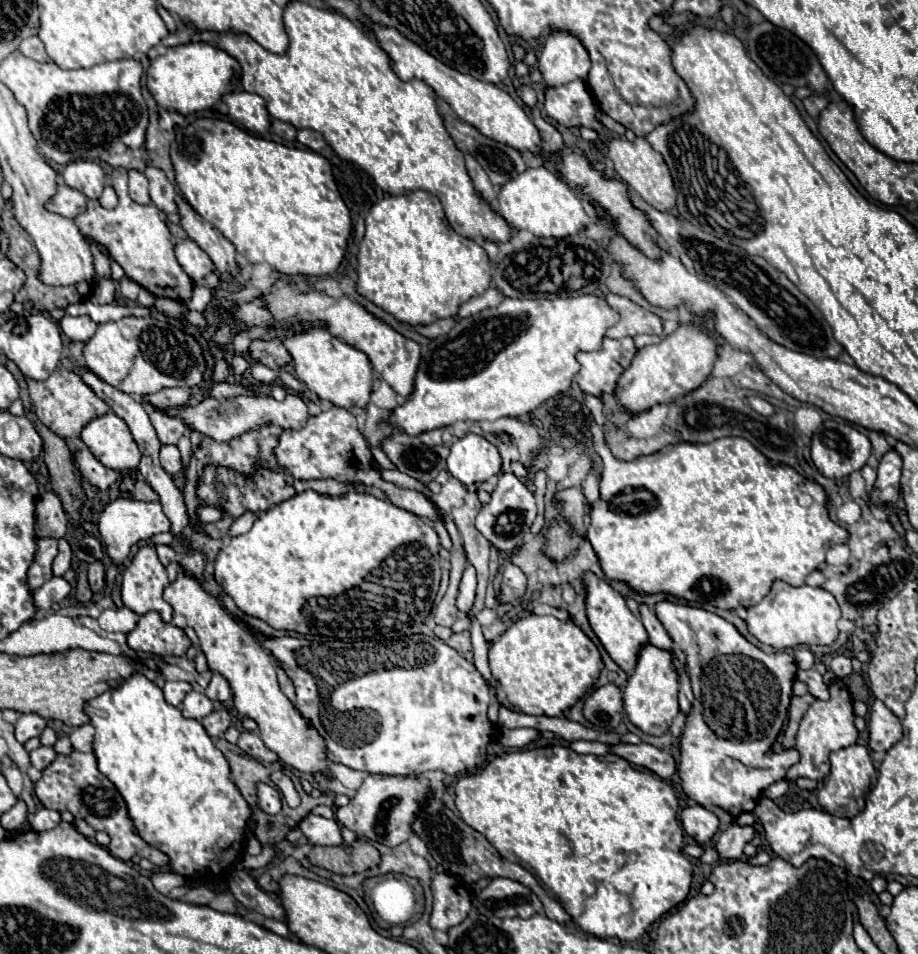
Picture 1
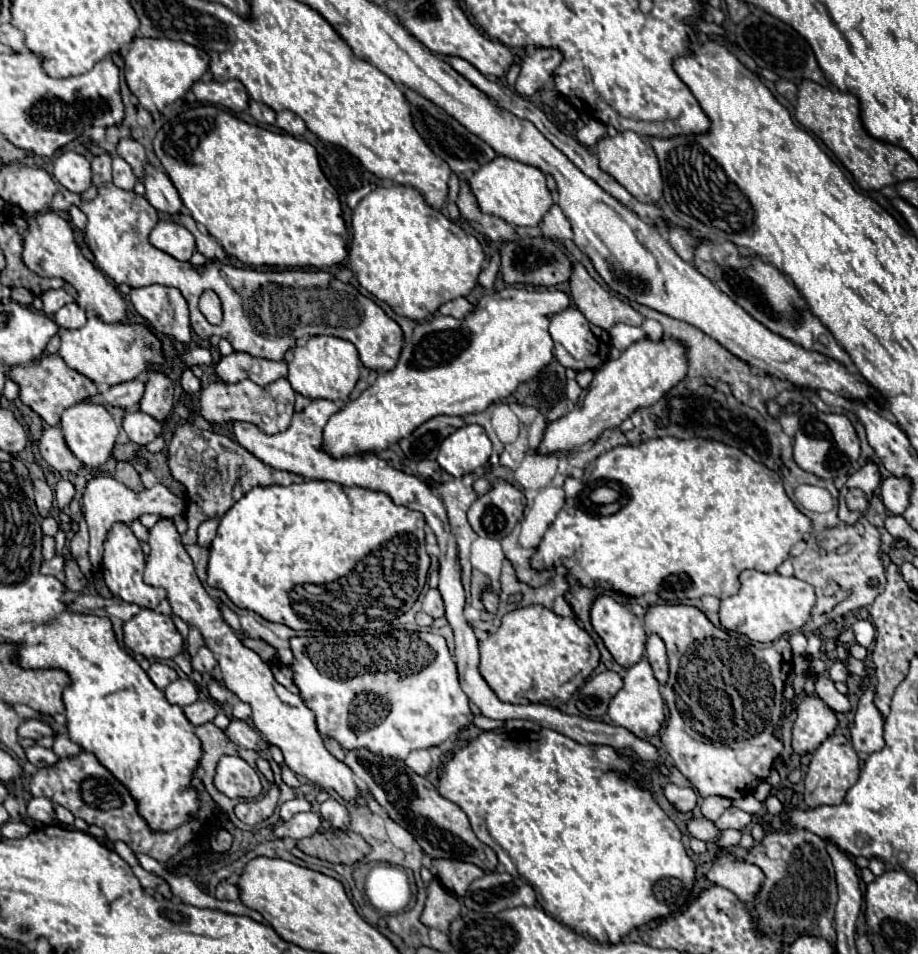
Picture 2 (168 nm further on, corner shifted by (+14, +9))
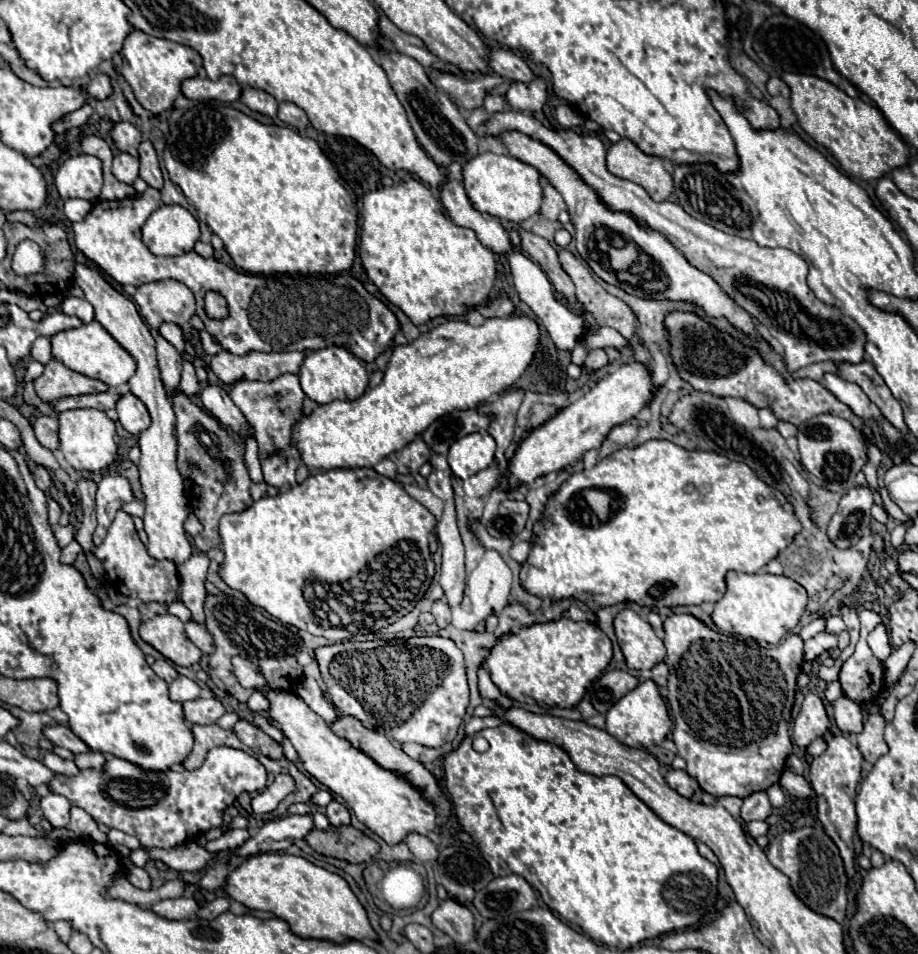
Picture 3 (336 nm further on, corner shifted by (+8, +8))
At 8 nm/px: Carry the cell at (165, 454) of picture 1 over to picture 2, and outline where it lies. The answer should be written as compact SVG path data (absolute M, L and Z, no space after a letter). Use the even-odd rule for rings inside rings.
M124 410L122 428L128 434L128 438L140 446L152 442L160 432L160 422L150 418L150 414L142 414L140 410Z

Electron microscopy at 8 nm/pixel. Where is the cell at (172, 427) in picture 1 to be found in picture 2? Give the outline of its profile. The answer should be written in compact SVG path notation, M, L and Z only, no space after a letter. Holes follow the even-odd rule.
M146 370L146 392L140 402L140 410L156 420L170 416L174 406L174 382L160 370Z

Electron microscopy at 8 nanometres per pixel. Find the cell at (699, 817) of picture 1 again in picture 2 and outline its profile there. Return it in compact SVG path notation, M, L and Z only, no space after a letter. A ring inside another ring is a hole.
M666 784L664 794L670 800L670 804L674 804L676 810L680 810L680 812L694 810L696 798L698 798L692 788L684 788L684 786L676 786L676 784Z

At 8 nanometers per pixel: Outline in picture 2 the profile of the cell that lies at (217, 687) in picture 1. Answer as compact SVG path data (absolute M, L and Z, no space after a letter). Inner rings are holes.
M202 646L196 652L196 656L192 658L192 668L198 670L200 674L212 674L214 666L216 666L216 658L214 658L214 654L206 646Z

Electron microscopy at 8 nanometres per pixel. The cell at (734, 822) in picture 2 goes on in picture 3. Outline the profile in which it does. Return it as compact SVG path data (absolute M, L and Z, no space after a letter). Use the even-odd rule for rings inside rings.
M758 791L756 795L750 795L744 799L744 805L742 805L742 819L748 823L748 821L764 821L768 815L772 813L772 805L768 801L768 795L766 791Z

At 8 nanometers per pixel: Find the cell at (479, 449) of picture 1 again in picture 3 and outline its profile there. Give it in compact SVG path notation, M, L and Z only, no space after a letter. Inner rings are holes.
M486 431L470 433L452 443L448 451L448 463L456 477L468 479L492 465L494 451L496 451L496 441Z

